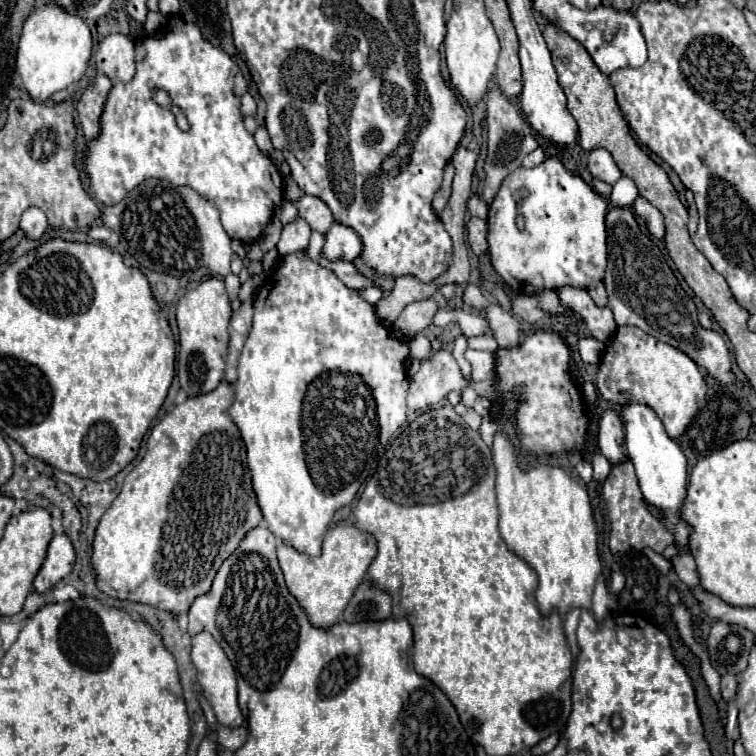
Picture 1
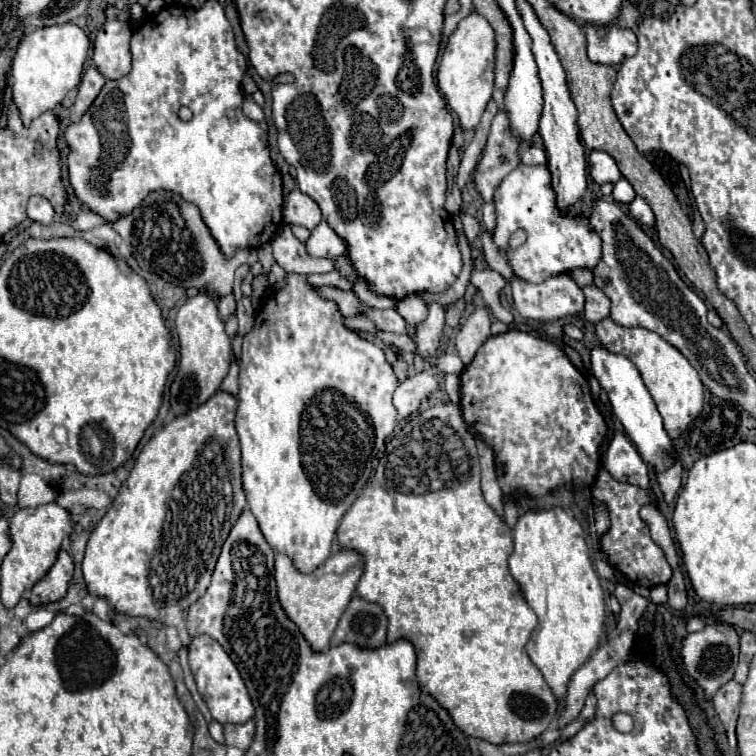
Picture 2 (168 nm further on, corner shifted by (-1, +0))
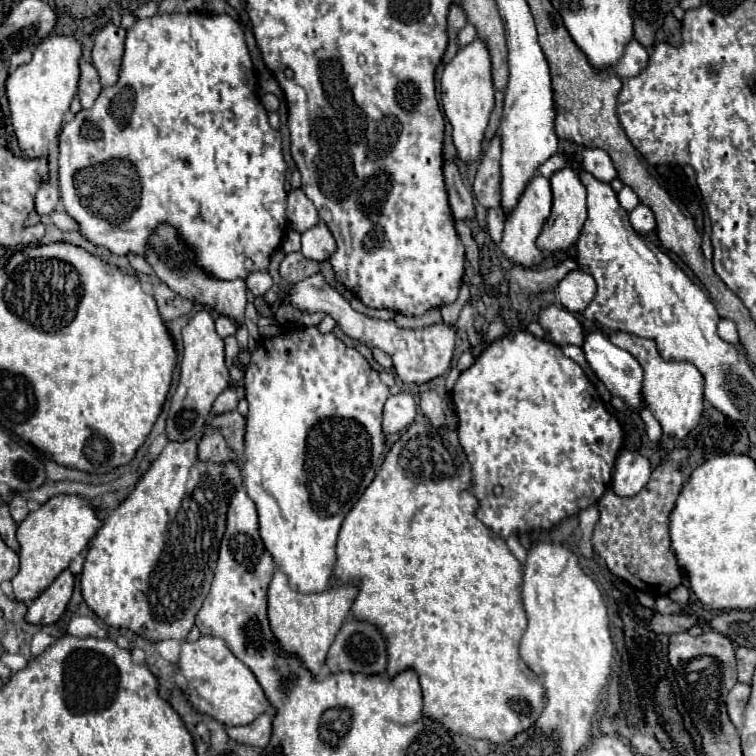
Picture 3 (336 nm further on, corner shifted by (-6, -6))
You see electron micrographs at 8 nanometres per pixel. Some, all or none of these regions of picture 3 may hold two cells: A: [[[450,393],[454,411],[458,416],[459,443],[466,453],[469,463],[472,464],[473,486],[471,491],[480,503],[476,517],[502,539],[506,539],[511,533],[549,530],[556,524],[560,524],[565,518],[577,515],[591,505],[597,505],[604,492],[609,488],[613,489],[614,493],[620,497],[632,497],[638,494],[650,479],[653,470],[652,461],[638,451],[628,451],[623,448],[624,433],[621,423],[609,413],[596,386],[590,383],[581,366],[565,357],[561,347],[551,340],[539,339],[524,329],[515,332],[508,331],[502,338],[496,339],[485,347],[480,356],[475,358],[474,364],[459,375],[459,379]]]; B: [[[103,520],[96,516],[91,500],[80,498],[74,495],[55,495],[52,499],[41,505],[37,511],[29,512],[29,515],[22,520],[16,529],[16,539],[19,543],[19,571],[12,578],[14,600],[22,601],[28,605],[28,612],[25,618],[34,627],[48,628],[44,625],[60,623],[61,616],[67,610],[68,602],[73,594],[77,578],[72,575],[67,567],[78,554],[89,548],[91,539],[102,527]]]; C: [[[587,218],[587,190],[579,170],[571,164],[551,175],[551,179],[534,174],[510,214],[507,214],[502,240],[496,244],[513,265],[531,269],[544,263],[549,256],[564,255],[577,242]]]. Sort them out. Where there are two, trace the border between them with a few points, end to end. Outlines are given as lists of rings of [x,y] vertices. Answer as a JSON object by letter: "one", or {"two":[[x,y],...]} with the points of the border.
{"A":{"two":[[622,447],[613,462],[610,480],[611,487]]},"B":{"two":[[66,567],[42,592],[27,604]]},"C":{"two":[[549,179],[552,196],[551,209],[535,240],[535,243],[549,255]]}}

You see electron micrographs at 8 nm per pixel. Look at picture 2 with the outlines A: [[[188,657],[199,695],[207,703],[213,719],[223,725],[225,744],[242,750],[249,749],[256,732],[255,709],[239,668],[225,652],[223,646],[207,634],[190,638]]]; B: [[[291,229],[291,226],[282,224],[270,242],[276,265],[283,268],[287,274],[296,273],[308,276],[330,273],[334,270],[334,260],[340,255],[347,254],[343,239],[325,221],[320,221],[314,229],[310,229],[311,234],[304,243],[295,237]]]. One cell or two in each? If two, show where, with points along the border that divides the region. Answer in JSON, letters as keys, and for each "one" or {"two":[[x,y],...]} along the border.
{"A":{"two":[[253,718],[251,717],[241,723],[226,723],[223,726]]},"B":{"two":[[304,243],[306,251],[311,256],[331,258],[333,260]]}}

